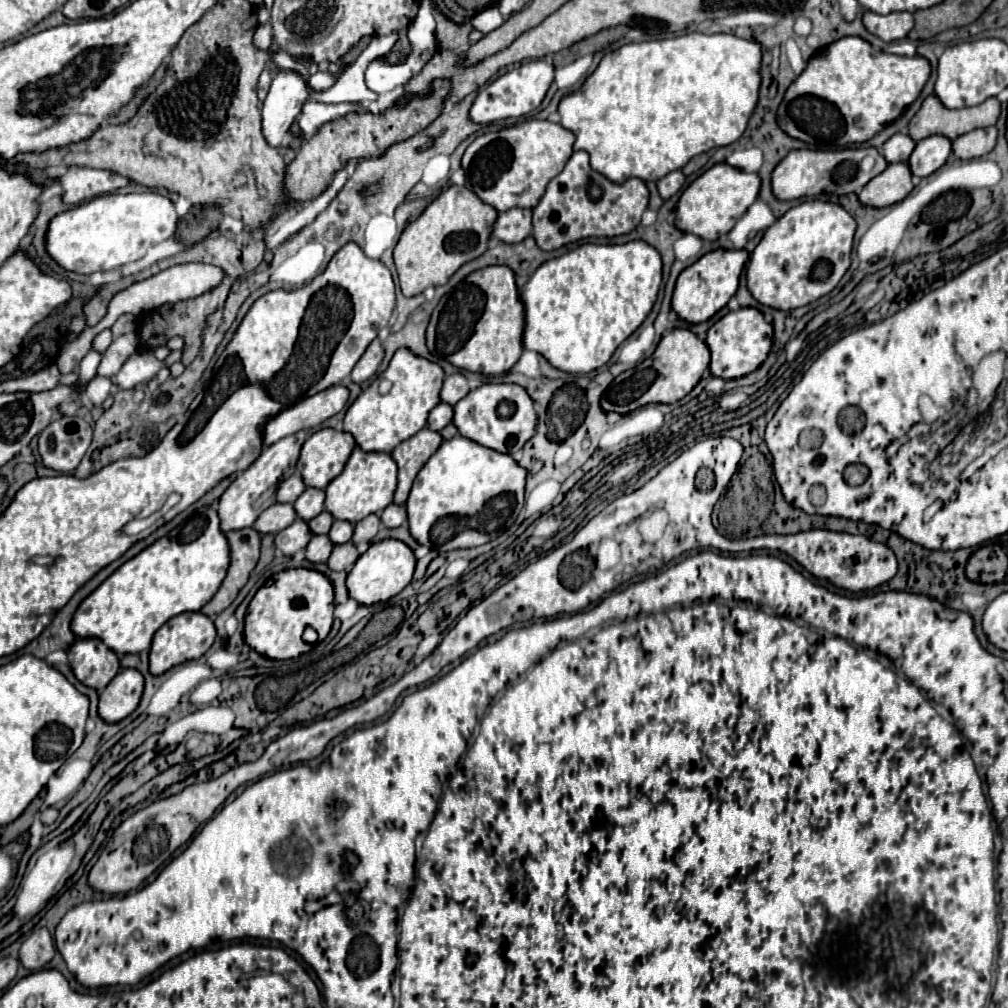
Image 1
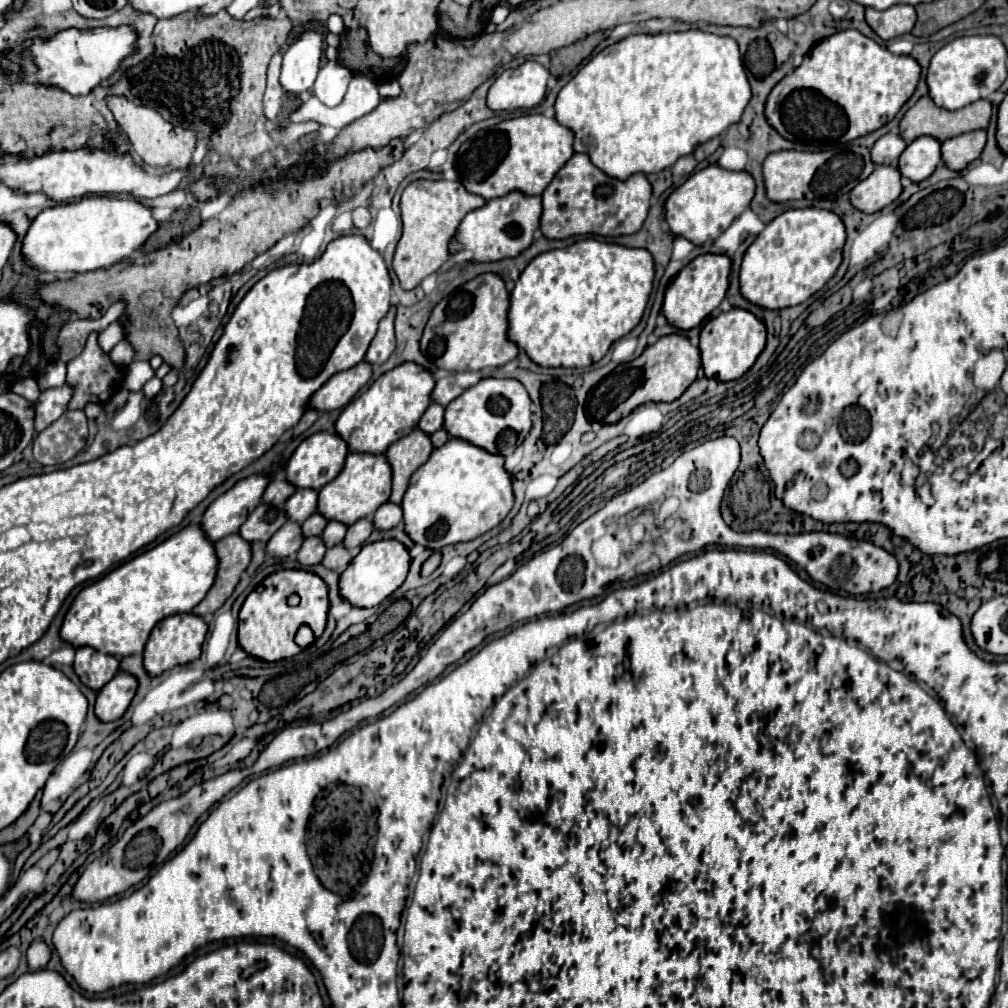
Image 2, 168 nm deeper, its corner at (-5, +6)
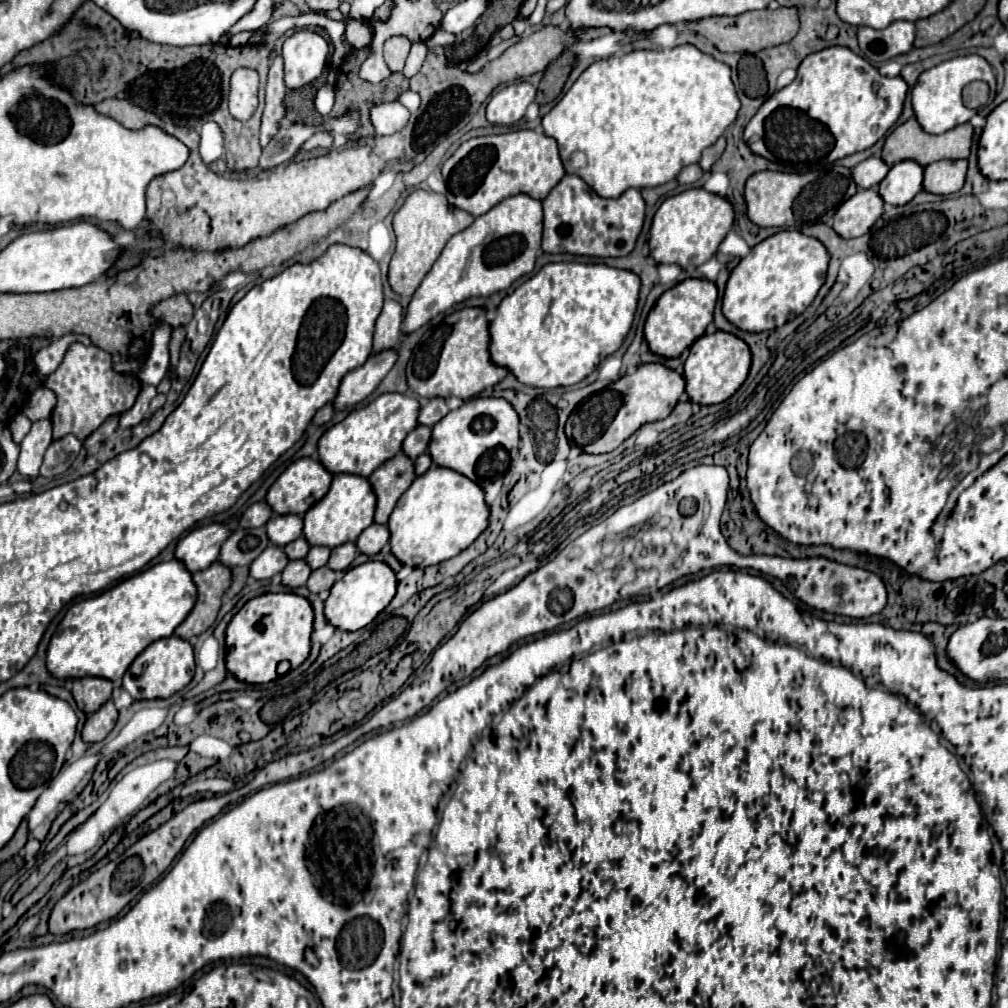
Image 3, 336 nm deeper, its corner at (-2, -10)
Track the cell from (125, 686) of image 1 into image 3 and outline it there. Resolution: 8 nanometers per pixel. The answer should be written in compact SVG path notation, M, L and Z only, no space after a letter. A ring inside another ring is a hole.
M108 700L100 710L96 710L92 716L88 716L86 726L82 730L82 740L88 744L104 740L110 734L110 730L114 728L116 718L118 718L118 708L114 706L112 700Z

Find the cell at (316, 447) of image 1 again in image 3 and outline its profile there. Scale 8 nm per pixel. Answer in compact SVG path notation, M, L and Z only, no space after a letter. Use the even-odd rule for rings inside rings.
M320 460L292 462L268 490L266 502L276 514L306 514L330 490L332 474Z

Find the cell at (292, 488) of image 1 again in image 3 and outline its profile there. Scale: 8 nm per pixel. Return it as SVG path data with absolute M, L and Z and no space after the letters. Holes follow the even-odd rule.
M258 502L258 504L252 504L248 508L248 512L244 510L244 514L240 518L240 526L242 528L258 528L258 526L264 526L270 518L272 518L272 508L268 508L266 502Z

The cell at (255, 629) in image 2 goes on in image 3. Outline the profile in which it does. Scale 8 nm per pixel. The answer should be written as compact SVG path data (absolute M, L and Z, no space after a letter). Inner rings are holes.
M292 592L256 596L244 604L244 608L230 620L226 628L226 668L242 682L250 684L272 682L278 678L276 666L280 660L290 660L292 668L296 668L308 658L312 628L314 628L314 608L306 598L296 596Z

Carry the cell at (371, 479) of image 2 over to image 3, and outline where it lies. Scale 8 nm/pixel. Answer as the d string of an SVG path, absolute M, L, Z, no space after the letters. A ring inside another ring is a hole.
M336 474L328 494L304 514L304 538L310 546L336 548L344 542L354 542L362 530L374 522L376 494L368 478L356 474Z

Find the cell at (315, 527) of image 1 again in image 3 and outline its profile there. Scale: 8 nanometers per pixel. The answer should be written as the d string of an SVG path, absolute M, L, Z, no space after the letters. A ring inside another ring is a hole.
M304 536L284 546L284 552L288 554L288 558L290 558L290 560L298 560L298 558L306 558L308 550L310 550L310 544L306 542L306 538L304 538Z

